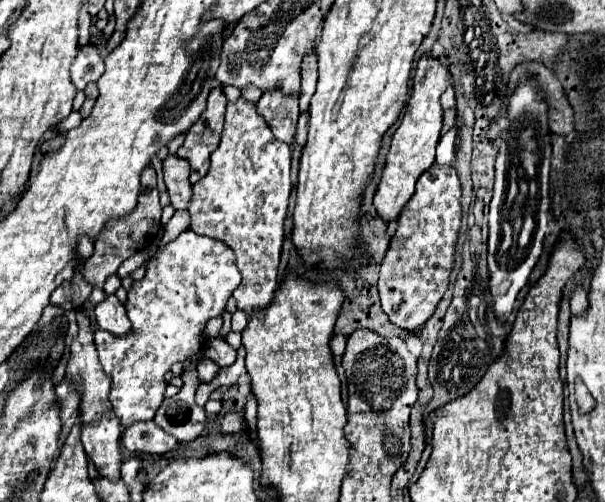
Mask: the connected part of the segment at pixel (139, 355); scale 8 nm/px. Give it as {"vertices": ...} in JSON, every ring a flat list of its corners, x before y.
{"vertices":[[191,229,183,231,175,241,165,245,147,263,145,277,133,283,127,303,125,303,127,317,133,325,131,335,117,337,101,329,95,331,95,345,97,345,99,361,103,365,103,371,107,371,107,375,111,377,109,401,123,427,129,427,135,421,149,421,155,417,155,411,163,403,163,393,167,389,165,373,171,369,173,363,185,361,189,355,197,353,203,347,201,333,203,333,207,319,221,315,227,299,231,297,231,293,237,289,239,283,241,283,241,275,235,265,233,251,223,241,197,235]]}

